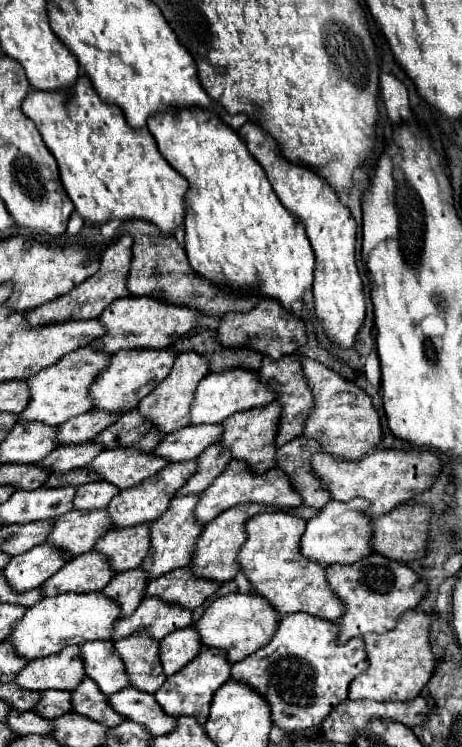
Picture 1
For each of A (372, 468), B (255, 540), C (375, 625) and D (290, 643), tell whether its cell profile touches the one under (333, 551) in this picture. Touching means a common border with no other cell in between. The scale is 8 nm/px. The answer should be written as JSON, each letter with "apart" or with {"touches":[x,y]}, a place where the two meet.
{"A":{"touches":[352,499]},"B":{"touches":[302,554]},"C":{"touches":[349,563]},"D":"apart"}

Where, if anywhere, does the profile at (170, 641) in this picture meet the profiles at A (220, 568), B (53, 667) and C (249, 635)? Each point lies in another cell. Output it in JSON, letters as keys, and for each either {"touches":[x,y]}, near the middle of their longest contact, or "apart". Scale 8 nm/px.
{"A":"apart","B":"apart","C":{"touches":[198,635]}}

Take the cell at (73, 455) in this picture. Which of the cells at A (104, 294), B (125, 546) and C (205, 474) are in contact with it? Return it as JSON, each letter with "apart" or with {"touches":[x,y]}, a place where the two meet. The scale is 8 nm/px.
{"A":"apart","B":"apart","C":"apart"}

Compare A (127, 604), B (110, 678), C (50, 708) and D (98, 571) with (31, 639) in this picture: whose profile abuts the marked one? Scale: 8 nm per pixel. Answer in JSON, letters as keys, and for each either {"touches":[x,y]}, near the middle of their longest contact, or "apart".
{"A":{"touches":[114,602]},"B":{"touches":[92,640]},"C":"apart","D":{"touches":[72,592]}}

